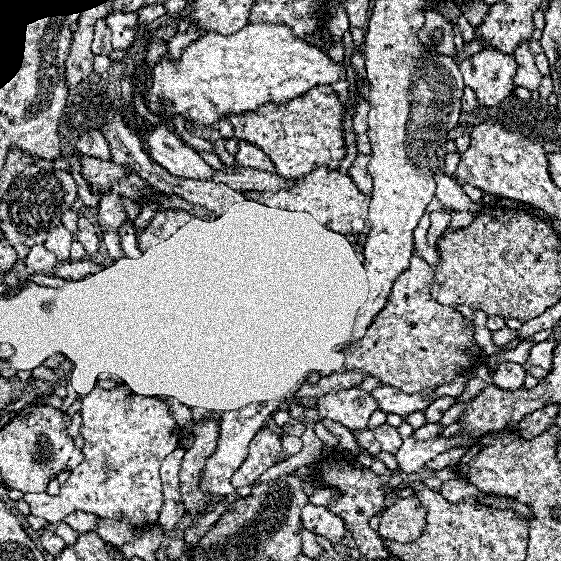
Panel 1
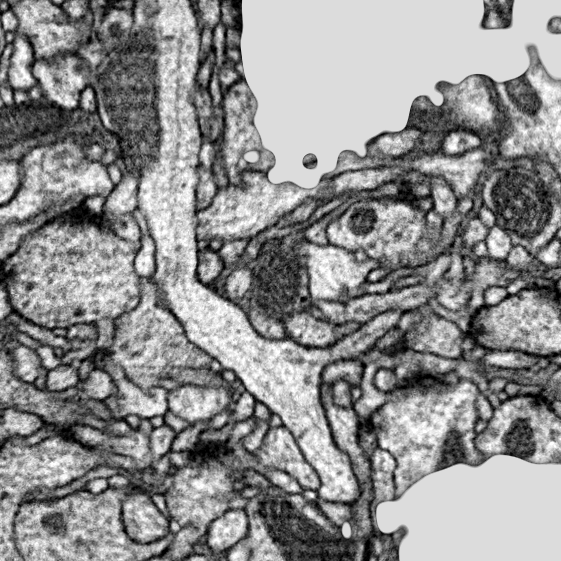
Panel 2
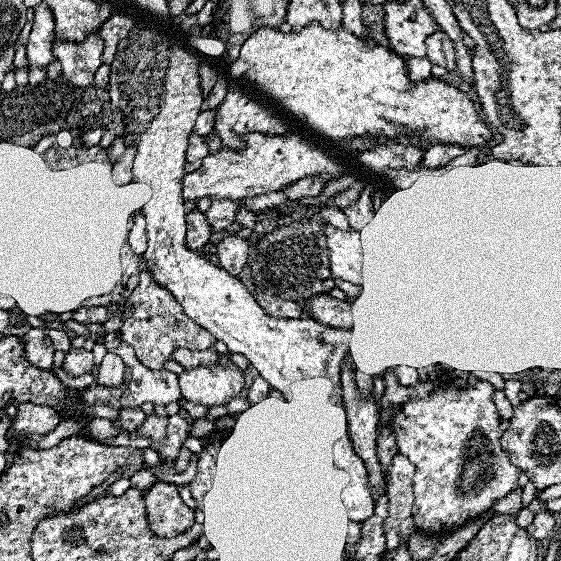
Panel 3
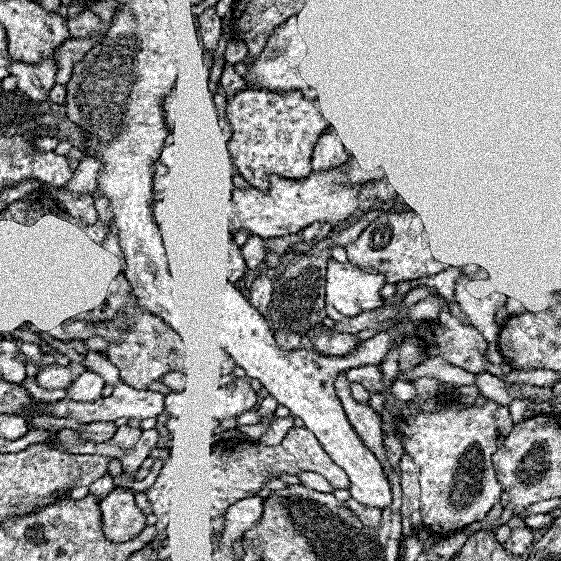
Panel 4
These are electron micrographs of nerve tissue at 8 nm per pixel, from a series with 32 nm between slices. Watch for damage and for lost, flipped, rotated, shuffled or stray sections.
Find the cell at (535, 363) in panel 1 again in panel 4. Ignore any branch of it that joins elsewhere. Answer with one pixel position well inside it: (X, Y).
(10, 364)

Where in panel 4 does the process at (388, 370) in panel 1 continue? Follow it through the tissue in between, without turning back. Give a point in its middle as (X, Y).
(153, 349)

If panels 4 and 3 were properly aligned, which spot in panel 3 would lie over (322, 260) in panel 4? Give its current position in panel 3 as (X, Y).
(318, 227)

